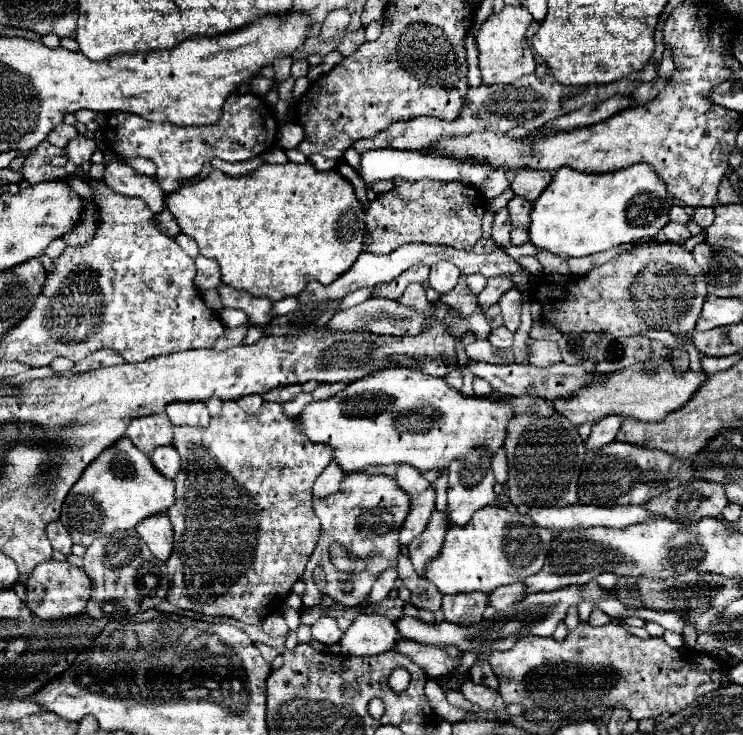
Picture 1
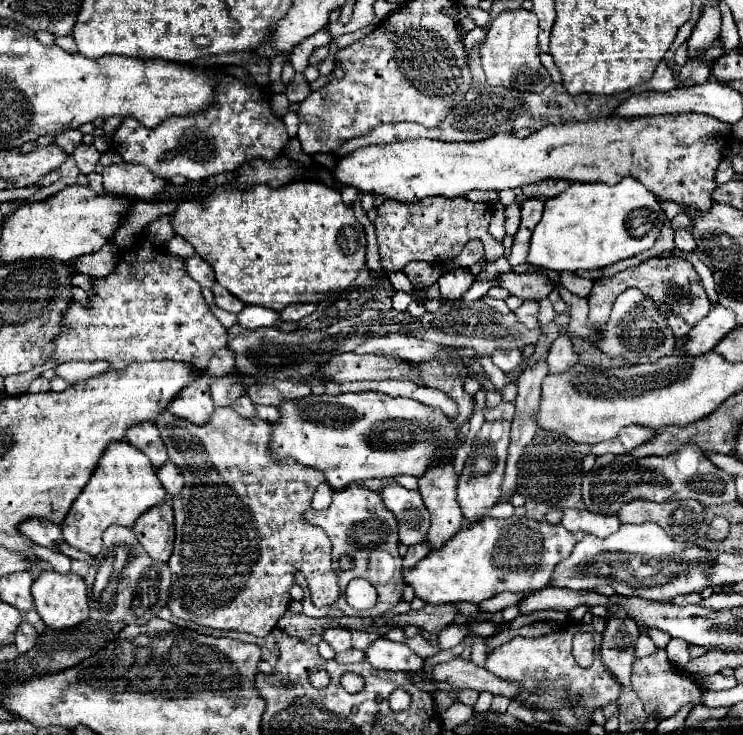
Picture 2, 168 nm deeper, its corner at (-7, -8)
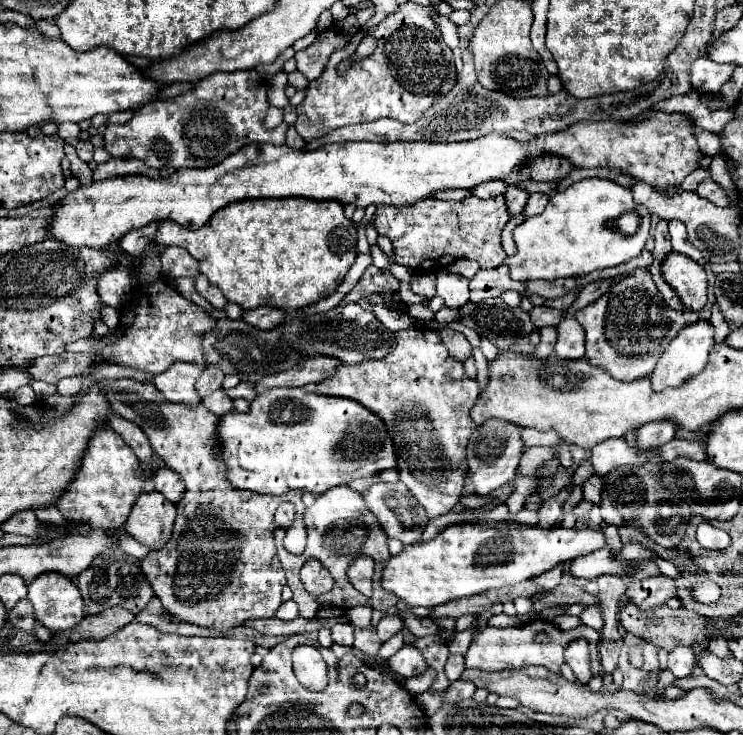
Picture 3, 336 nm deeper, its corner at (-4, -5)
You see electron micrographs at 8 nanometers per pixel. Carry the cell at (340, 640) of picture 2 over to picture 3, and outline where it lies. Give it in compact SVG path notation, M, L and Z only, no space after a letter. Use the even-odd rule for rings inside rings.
M335 627L335 629L333 629L333 637L335 637L335 643L351 645L351 641L353 641L351 627Z

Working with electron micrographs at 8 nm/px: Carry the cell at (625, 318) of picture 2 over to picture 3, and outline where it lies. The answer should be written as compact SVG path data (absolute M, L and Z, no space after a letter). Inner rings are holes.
M635 269L627 277L619 279L603 297L587 307L579 309L575 319L585 327L587 353L585 357L593 367L601 367L619 381L637 381L653 373L657 359L665 351L665 345L675 337L679 329L699 319L695 311L675 311L665 305L647 269Z

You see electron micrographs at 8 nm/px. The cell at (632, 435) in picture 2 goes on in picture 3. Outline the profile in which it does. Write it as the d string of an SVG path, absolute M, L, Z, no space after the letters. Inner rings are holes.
M669 419L651 421L649 425L643 425L641 429L637 429L637 443L641 447L661 447L675 437L677 429L679 429L677 423Z

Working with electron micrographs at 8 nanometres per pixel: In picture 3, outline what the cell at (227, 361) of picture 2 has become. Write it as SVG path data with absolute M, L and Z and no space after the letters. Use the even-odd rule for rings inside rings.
M207 365L207 367L205 367L205 371L203 371L203 375L197 379L197 385L195 385L199 399L207 397L211 391L221 389L223 377L225 377L225 375L221 373L221 369L217 369L215 365L211 365L211 367Z

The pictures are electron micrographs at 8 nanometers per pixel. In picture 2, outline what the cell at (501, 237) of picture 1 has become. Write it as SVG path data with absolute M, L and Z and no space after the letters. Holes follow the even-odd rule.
M512 202L510 206L506 206L506 234L514 236L518 226L520 226L520 206Z

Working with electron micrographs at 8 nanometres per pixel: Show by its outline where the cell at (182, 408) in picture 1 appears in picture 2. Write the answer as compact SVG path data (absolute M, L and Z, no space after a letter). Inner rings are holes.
M198 380L196 384L190 384L188 388L184 388L184 392L180 392L176 400L172 400L168 410L174 416L184 418L192 424L198 424L198 426L206 424L214 412L208 380Z

